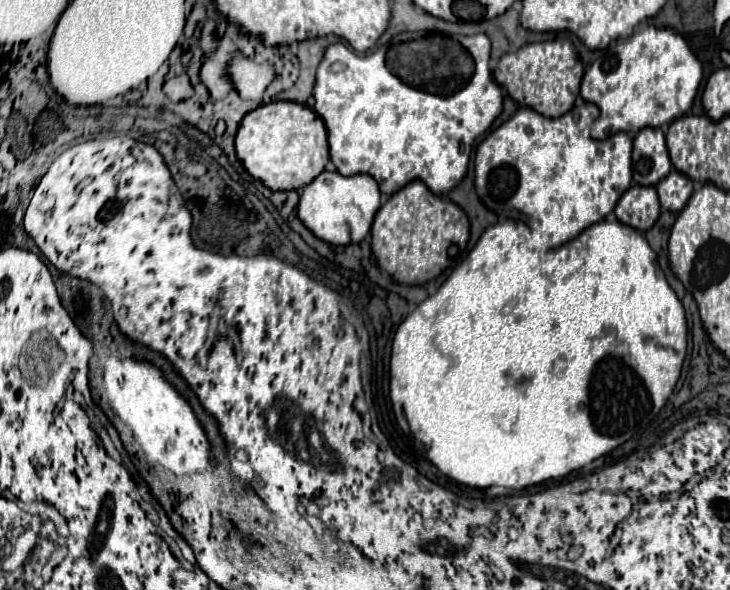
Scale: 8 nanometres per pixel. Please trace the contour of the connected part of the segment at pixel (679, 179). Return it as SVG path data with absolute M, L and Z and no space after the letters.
M674 169L668 177L664 177L656 185L656 191L660 195L662 209L672 211L672 213L680 213L694 191L694 183L690 177L686 177L684 173Z

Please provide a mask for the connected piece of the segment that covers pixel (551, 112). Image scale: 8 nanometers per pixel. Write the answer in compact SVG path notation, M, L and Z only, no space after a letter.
M550 39L524 45L514 53L506 53L494 69L494 79L506 87L508 95L520 105L526 105L544 117L560 117L572 109L584 71L582 61L576 57L568 39Z

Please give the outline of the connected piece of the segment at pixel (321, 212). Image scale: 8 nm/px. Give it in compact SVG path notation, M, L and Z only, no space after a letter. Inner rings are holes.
M322 171L310 185L302 189L298 217L318 239L332 245L350 245L360 243L368 235L378 209L380 191L378 183L370 175L362 173L344 177L338 171Z

